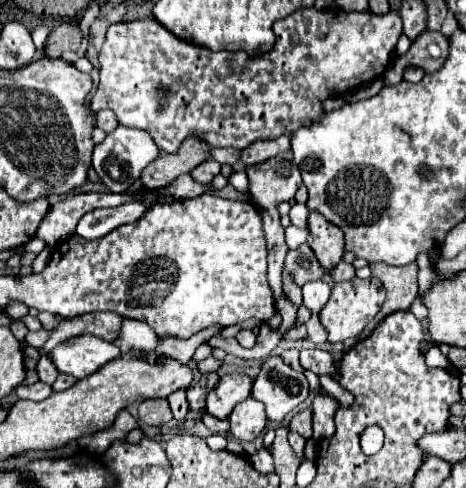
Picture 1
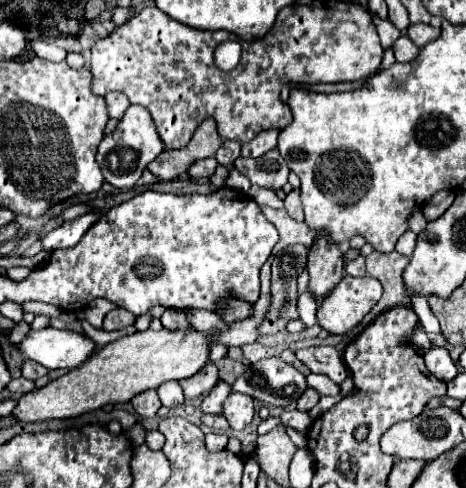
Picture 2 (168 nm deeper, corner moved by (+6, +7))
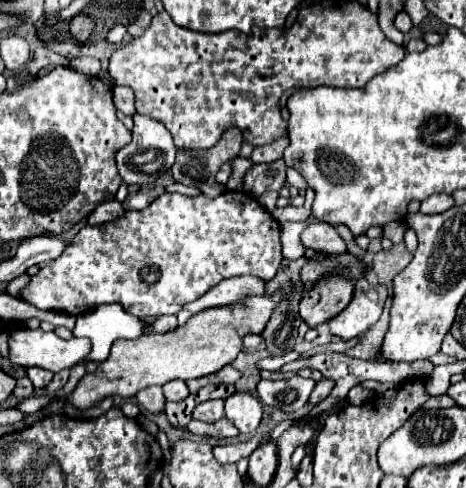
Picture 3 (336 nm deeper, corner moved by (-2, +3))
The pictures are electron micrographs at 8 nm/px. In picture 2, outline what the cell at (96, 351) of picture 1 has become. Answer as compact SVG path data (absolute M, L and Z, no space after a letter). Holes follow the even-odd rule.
M30 330L16 348L30 360L46 366L48 370L64 368L74 370L94 352L96 344L78 332L70 330Z

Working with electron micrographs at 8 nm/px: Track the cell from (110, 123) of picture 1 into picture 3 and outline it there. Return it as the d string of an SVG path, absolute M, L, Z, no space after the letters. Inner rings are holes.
M116 86L114 88L114 104L120 112L128 114L128 116L134 116L136 114L136 108L134 108L134 92L126 86Z

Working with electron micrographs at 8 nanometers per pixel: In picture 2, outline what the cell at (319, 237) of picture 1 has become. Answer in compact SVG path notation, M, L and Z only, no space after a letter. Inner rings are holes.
M318 232L314 246L308 254L308 292L320 302L326 298L334 286L344 278L344 258L338 248L338 244L324 236L324 232Z

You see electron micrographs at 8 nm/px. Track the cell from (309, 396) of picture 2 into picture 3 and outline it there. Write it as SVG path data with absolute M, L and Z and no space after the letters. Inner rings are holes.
M322 378L320 382L316 382L316 388L312 390L312 396L310 396L310 404L318 404L318 402L322 402L328 394L330 394L330 390L334 388L334 384L332 384L332 380L326 380L326 378Z

